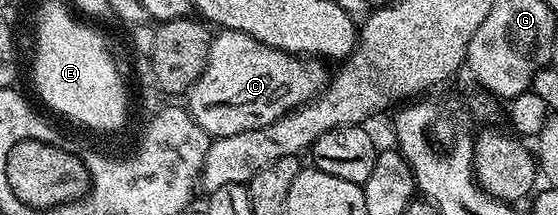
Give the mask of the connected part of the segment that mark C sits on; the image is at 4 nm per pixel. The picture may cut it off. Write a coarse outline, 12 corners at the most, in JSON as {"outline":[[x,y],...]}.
{"outline":[[219,30],[188,110],[212,137],[321,94],[317,58]]}

